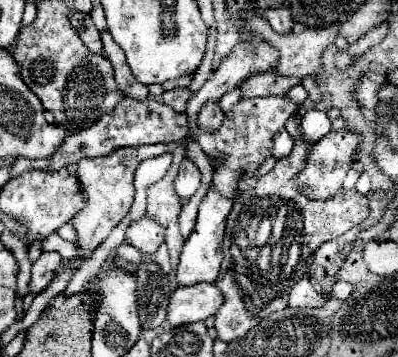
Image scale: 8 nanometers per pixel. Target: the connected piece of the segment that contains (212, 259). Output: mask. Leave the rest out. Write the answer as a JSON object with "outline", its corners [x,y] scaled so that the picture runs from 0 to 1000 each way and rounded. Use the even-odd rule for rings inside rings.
{"outline":[[[540,524],[520,535],[520,546],[510,552],[500,574],[500,608],[495,608],[490,641],[465,675],[455,714],[450,714],[450,754],[445,754],[450,798],[535,793],[545,782],[550,748],[555,748],[555,681],[565,664],[565,625],[570,625],[570,602],[580,580],[585,580],[585,557],[555,546],[550,535],[540,535]]]}

